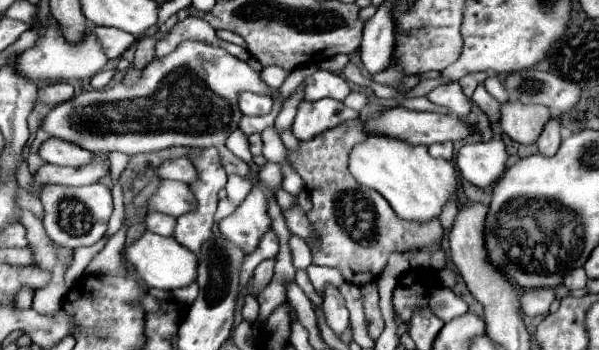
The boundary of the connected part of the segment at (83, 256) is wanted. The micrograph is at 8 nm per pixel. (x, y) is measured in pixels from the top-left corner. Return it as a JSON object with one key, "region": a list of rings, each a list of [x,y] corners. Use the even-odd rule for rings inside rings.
{"region":[[[104,235],[96,245],[84,247],[84,249],[76,249],[76,251],[74,251],[74,261],[72,261],[72,265],[70,265],[68,273],[66,273],[66,285],[68,285],[68,287],[70,287],[78,277],[82,277],[86,265],[92,261],[92,257],[96,257],[96,255],[104,249],[104,245],[106,245],[108,239],[110,239],[110,237]]]}

